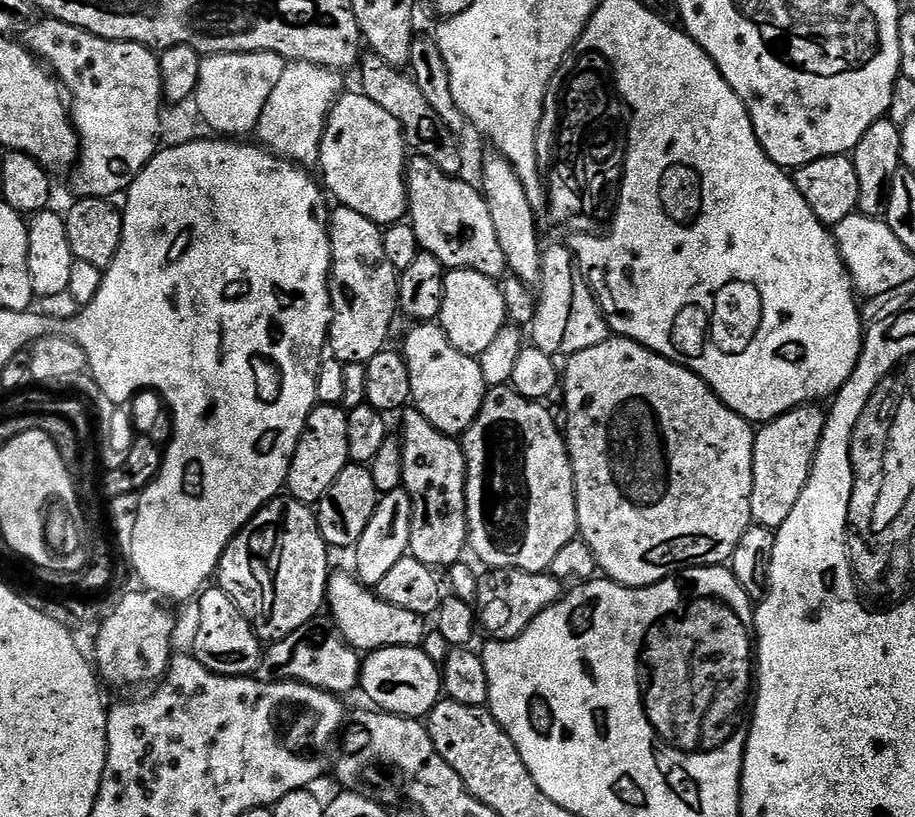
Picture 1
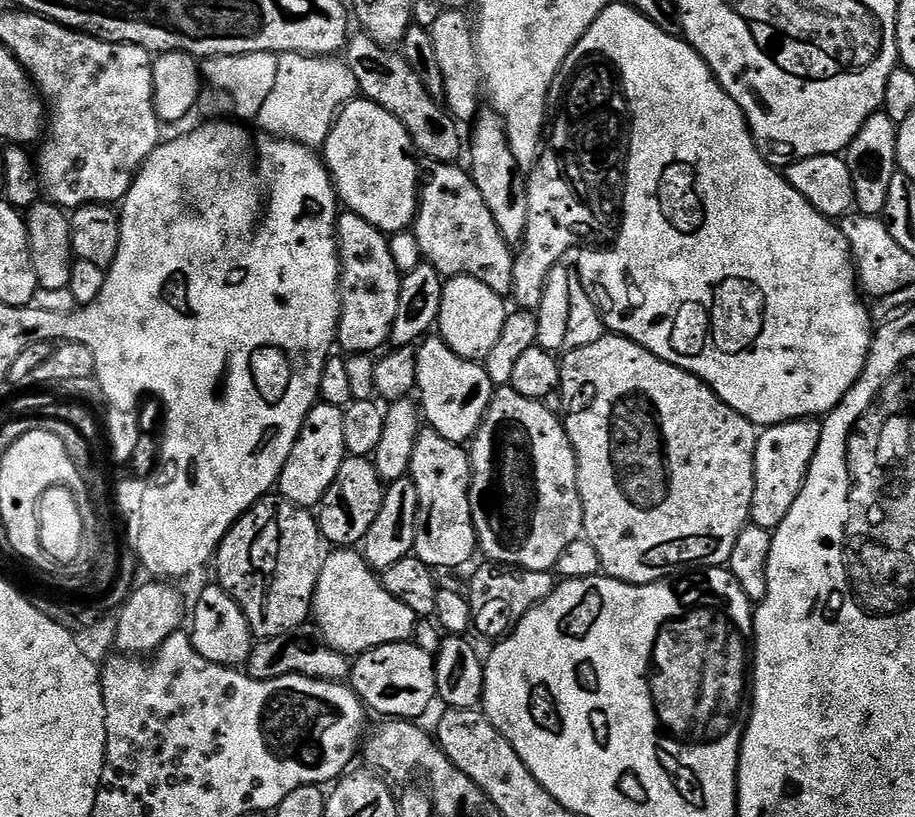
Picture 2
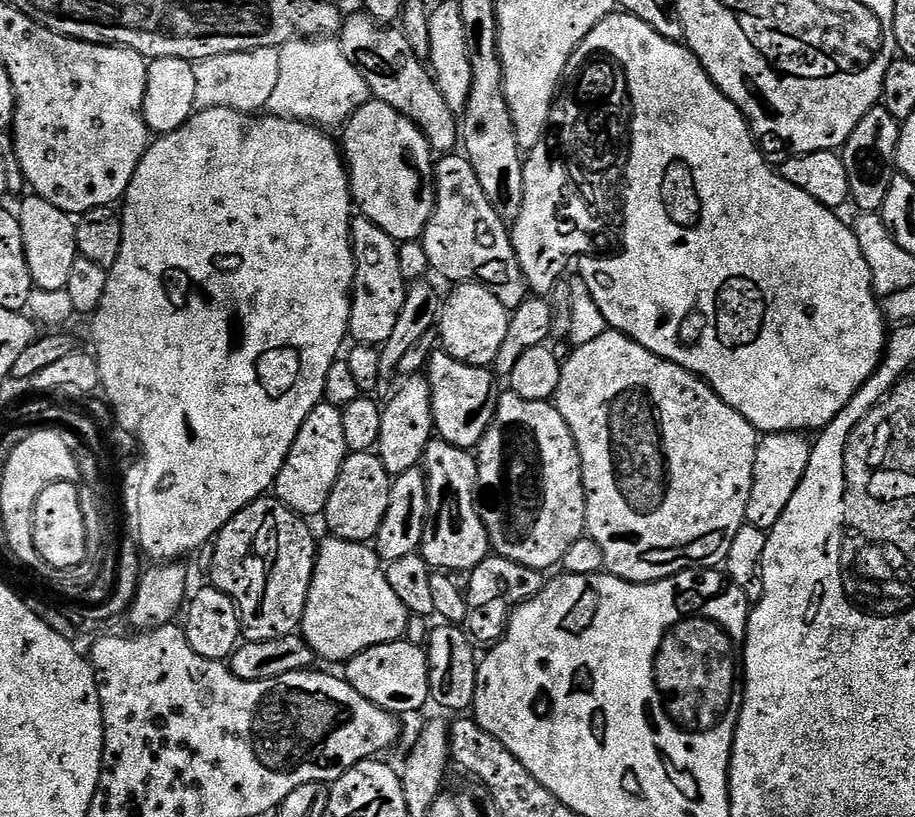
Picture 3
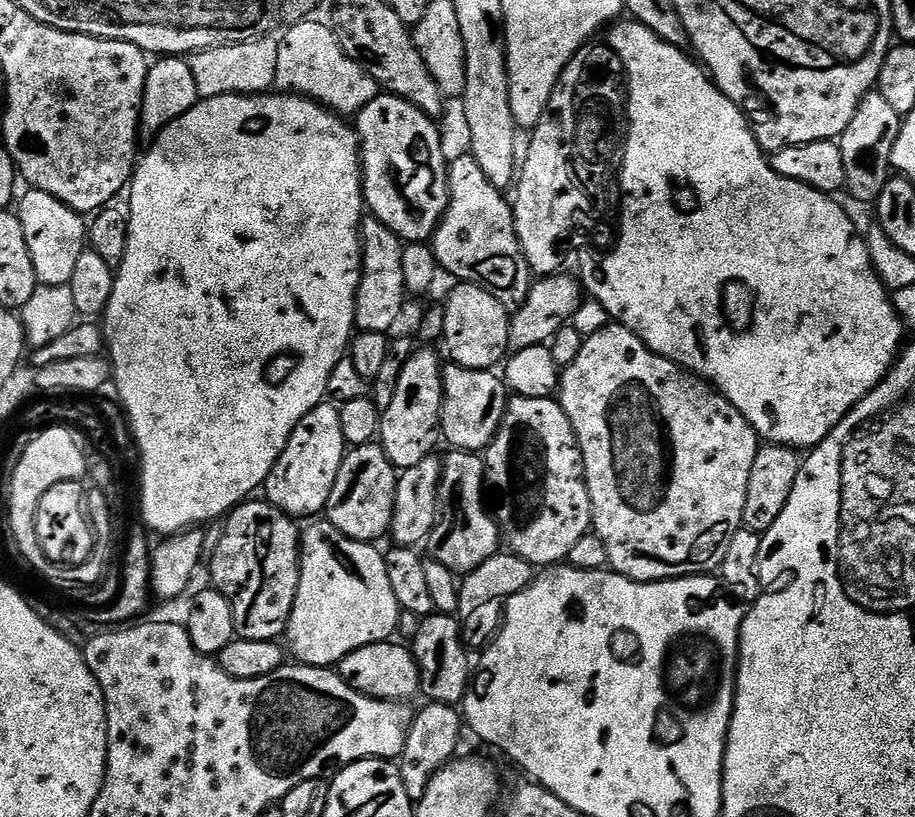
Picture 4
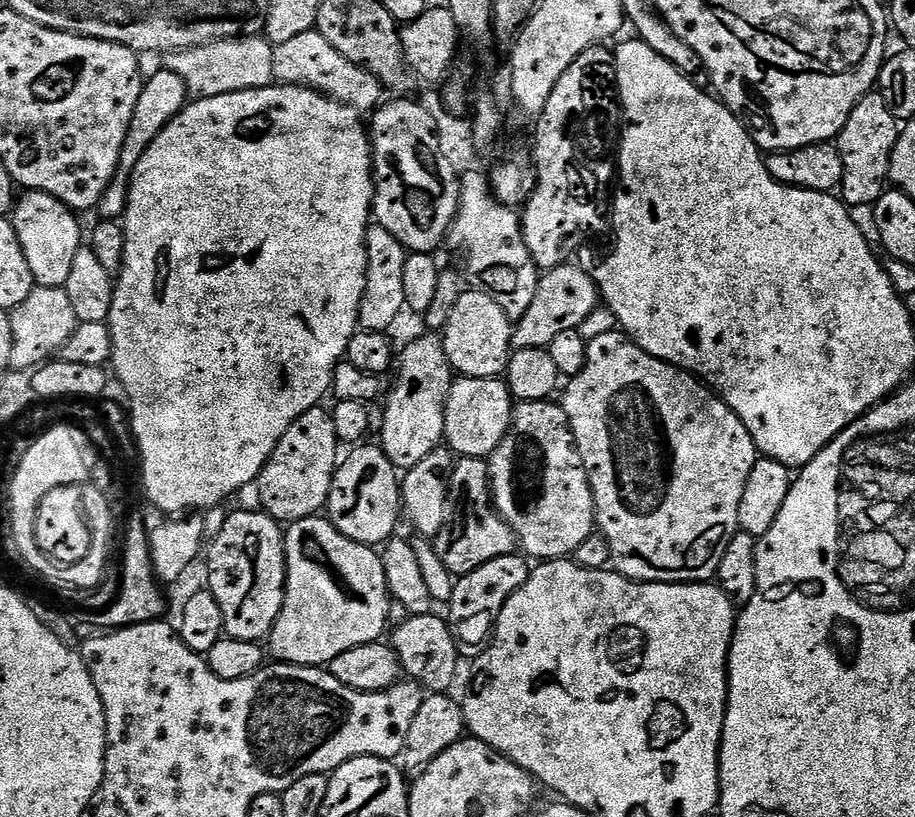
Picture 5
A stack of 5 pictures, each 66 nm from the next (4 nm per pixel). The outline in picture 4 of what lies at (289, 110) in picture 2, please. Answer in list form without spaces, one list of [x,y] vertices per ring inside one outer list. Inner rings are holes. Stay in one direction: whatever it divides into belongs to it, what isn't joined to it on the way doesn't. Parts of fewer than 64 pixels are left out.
[[[300,20],[278,40],[275,87],[281,93],[314,100],[344,118],[355,117],[378,94],[378,85],[355,56],[348,56],[327,23]]]

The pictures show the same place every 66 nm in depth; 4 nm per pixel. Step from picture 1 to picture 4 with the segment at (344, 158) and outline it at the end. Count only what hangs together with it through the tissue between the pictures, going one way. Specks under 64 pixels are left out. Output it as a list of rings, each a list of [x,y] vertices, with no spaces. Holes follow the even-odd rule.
[[[377,94],[354,117],[356,135],[360,137],[360,163],[364,174],[364,202],[367,211],[380,220],[401,240],[409,244],[431,241],[448,209],[448,165],[444,144],[440,141],[437,121],[402,98]]]

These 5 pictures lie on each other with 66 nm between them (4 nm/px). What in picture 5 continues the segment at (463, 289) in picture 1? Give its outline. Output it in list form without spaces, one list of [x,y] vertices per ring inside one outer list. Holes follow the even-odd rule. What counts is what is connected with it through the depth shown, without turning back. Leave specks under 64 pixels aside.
[[[466,290],[454,302],[454,310],[450,310],[450,318],[442,333],[446,358],[450,362],[453,373],[470,378],[490,378],[495,380],[505,375],[508,357],[512,355],[513,321],[486,294],[475,290]]]

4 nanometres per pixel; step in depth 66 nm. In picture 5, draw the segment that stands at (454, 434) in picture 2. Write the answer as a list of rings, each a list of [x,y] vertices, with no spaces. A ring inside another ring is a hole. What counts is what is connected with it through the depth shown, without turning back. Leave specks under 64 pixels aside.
[[[460,376],[453,379],[448,395],[444,440],[457,457],[491,457],[492,451],[506,438],[512,425],[514,397],[503,379],[470,378]]]

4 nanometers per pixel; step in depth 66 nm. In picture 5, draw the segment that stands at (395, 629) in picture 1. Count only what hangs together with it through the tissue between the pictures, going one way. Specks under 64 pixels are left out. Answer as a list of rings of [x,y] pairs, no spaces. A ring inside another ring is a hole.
[[[323,515],[293,520],[284,534],[284,555],[288,559],[288,578],[284,587],[282,610],[266,641],[271,659],[286,664],[305,664],[308,668],[326,666],[338,654],[354,650],[359,644],[374,644],[389,627],[388,611],[392,600],[386,586],[386,570],[382,570],[380,552],[375,547],[359,544],[339,532]]]

